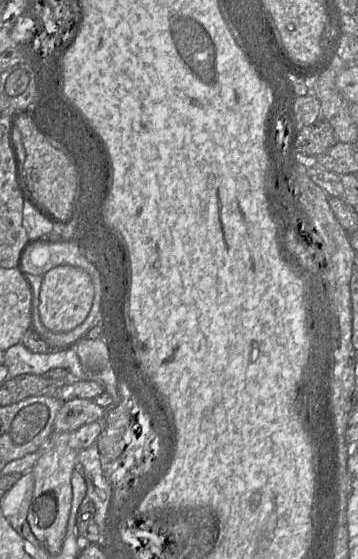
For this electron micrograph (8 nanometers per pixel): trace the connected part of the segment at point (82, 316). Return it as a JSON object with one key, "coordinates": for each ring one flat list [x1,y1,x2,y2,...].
{"coordinates":[[72,265,54,267,43,275,38,306,41,322,52,332,69,332,86,319,93,300,93,282,85,270]]}

